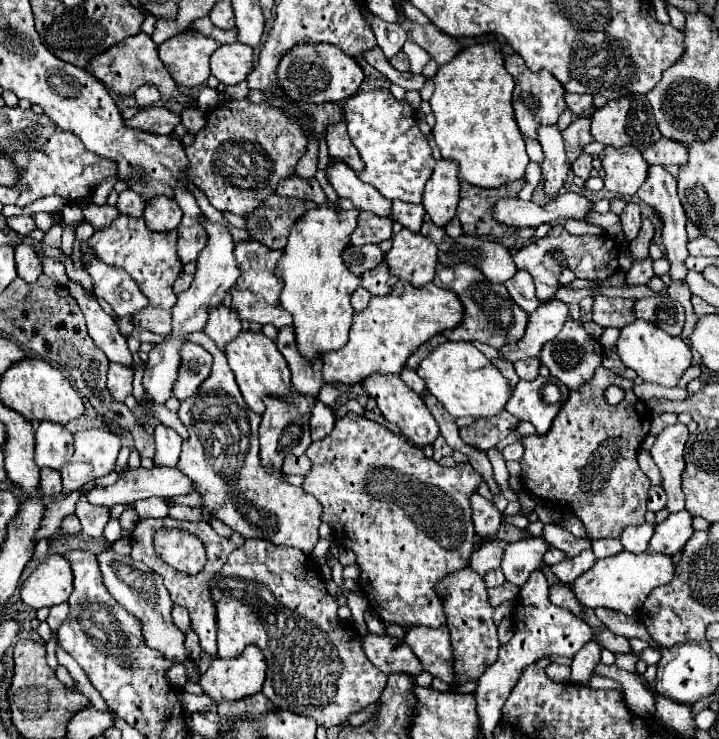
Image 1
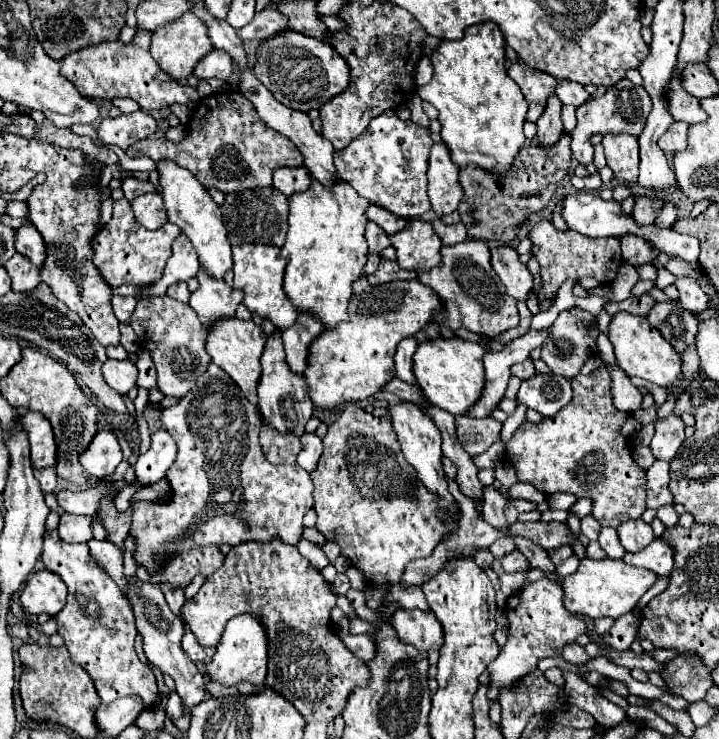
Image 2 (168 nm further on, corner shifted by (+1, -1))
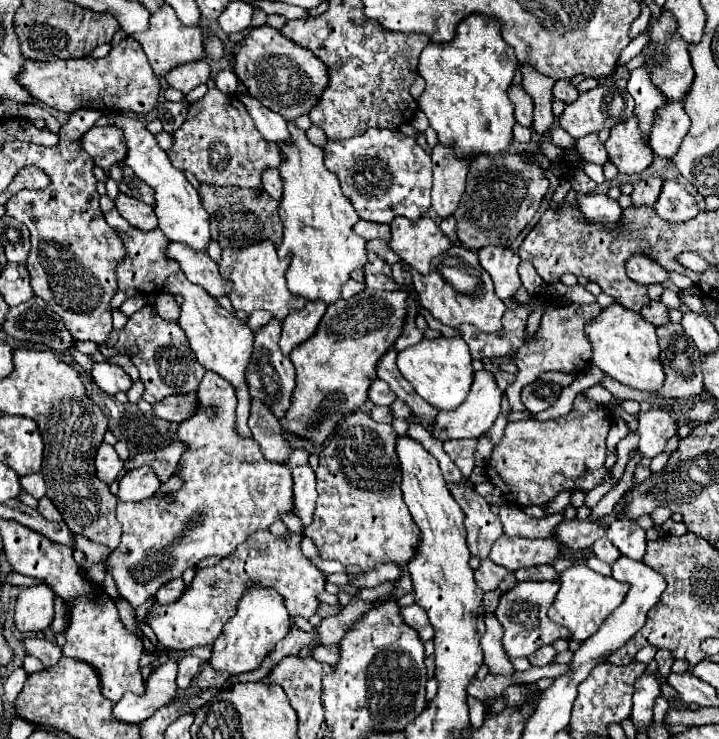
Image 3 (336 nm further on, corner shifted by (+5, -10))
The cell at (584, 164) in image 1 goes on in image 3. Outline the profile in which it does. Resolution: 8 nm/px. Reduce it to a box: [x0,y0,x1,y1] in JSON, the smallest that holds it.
[558,86,634,138]

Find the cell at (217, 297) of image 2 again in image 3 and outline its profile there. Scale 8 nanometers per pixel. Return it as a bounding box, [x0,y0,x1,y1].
[166,242,230,298]

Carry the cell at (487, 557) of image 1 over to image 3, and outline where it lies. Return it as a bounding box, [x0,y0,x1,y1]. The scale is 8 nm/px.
[488,534,560,570]

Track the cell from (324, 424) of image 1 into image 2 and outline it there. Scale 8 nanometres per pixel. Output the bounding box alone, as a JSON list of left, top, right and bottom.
[298,433,322,471]

